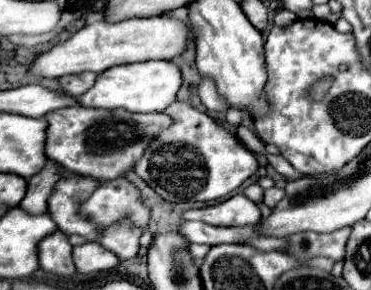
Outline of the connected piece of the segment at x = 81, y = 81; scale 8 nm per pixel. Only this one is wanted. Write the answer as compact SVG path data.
M86 71L84 75L64 75L64 79L60 79L60 83L64 87L64 93L78 97L78 95L84 95L96 83L96 77L98 77L96 73Z

